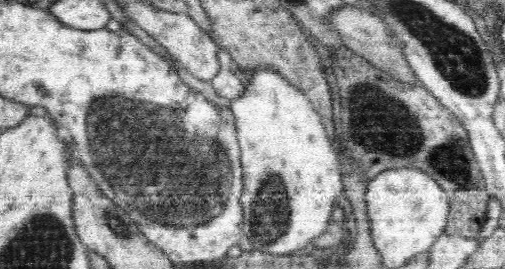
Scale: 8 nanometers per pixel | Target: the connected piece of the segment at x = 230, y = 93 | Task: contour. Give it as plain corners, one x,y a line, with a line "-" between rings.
221,47
218,49
218,62
220,62
220,71
214,79
211,79
211,84
219,96
219,102
227,103
240,97
244,93
245,86
232,72
234,66
230,53

